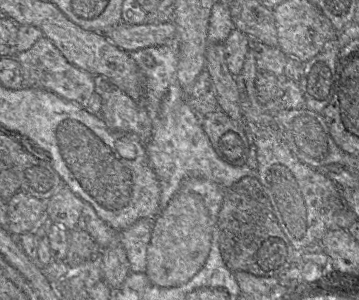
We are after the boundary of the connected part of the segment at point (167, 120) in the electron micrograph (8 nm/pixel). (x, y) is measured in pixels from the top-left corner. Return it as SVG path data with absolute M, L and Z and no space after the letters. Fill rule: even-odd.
M177 79L169 85L158 116L151 122L152 135L144 146L160 185L160 211L166 208L180 190L182 181L188 177L213 181L223 189L230 189L244 177L257 178L257 170L250 169L246 164L240 167L232 166L218 156L202 128L201 117L188 103Z

